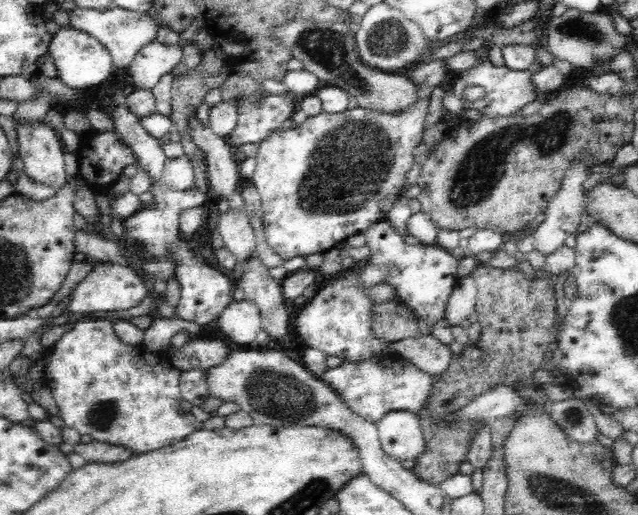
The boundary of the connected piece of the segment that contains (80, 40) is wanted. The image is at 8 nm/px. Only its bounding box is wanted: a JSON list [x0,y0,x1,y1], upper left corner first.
[48,26,114,92]

